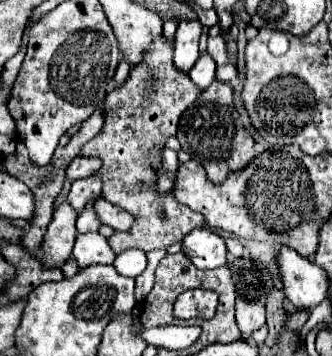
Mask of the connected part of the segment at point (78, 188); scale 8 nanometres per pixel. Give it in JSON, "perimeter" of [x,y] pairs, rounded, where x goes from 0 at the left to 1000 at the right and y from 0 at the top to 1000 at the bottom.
{"perimeter":[[[256,497],[256,503],[238,503],[214,520],[214,537],[208,537],[208,565],[214,576],[226,576],[226,587],[244,598],[250,581],[304,542],[304,503],[298,497]]]}

